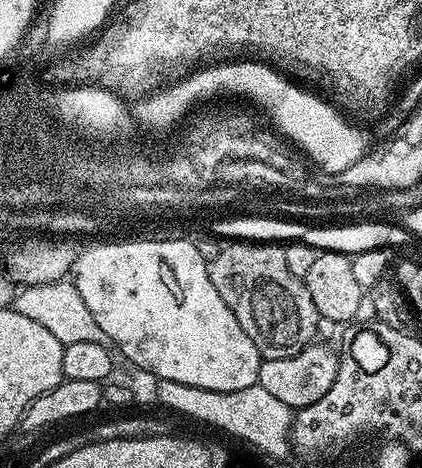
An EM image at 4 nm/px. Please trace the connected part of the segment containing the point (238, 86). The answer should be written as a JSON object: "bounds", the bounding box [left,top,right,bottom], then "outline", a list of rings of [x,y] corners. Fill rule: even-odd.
{"bounds":[129,60,370,176],"outline":[[[229,60],[205,65],[158,92],[137,97],[129,105],[137,133],[164,132],[170,129],[184,119],[198,102],[218,98],[244,98],[268,113],[272,118],[273,129],[300,149],[311,163],[316,162],[316,166],[326,174],[340,176],[366,155],[370,142],[331,101],[302,87],[285,73],[263,61],[247,61]]]}

